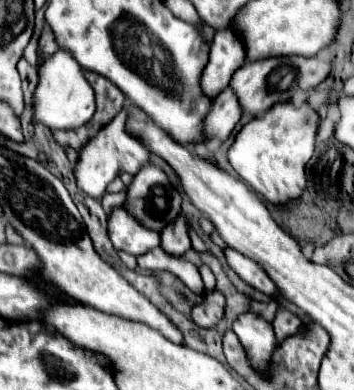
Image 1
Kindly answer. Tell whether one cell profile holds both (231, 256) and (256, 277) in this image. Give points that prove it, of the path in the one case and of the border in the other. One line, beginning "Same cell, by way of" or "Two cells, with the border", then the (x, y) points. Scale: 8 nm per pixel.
Same cell, by way of (247, 271)

